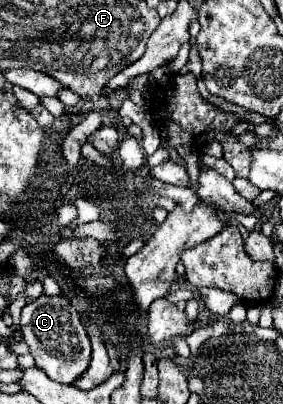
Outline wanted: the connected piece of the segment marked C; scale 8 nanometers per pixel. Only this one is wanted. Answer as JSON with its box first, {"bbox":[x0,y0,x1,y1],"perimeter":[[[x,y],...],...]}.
{"bbox":[19,297,91,385],"perimeter":[[[37,297],[33,303],[23,307],[19,329],[23,333],[23,341],[29,345],[35,365],[43,369],[53,381],[61,385],[73,385],[87,371],[91,361],[91,341],[79,313],[67,297]]]}

